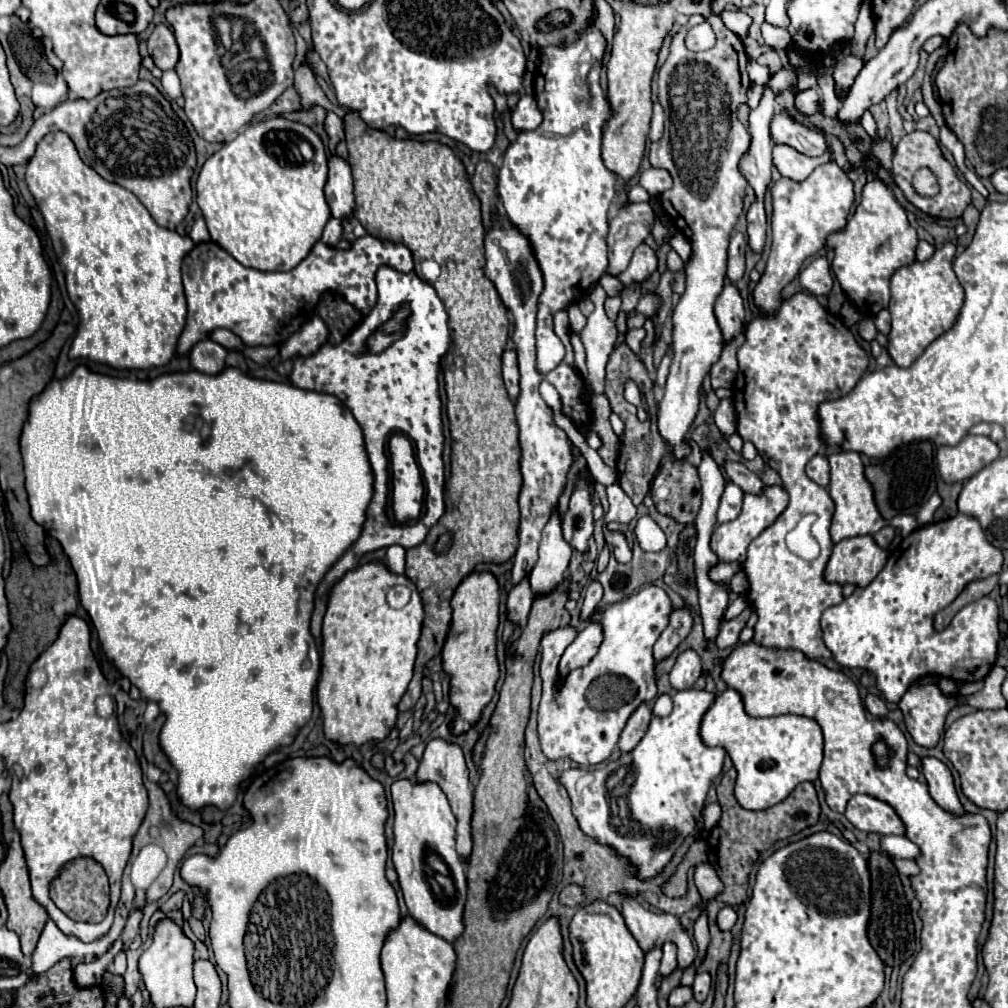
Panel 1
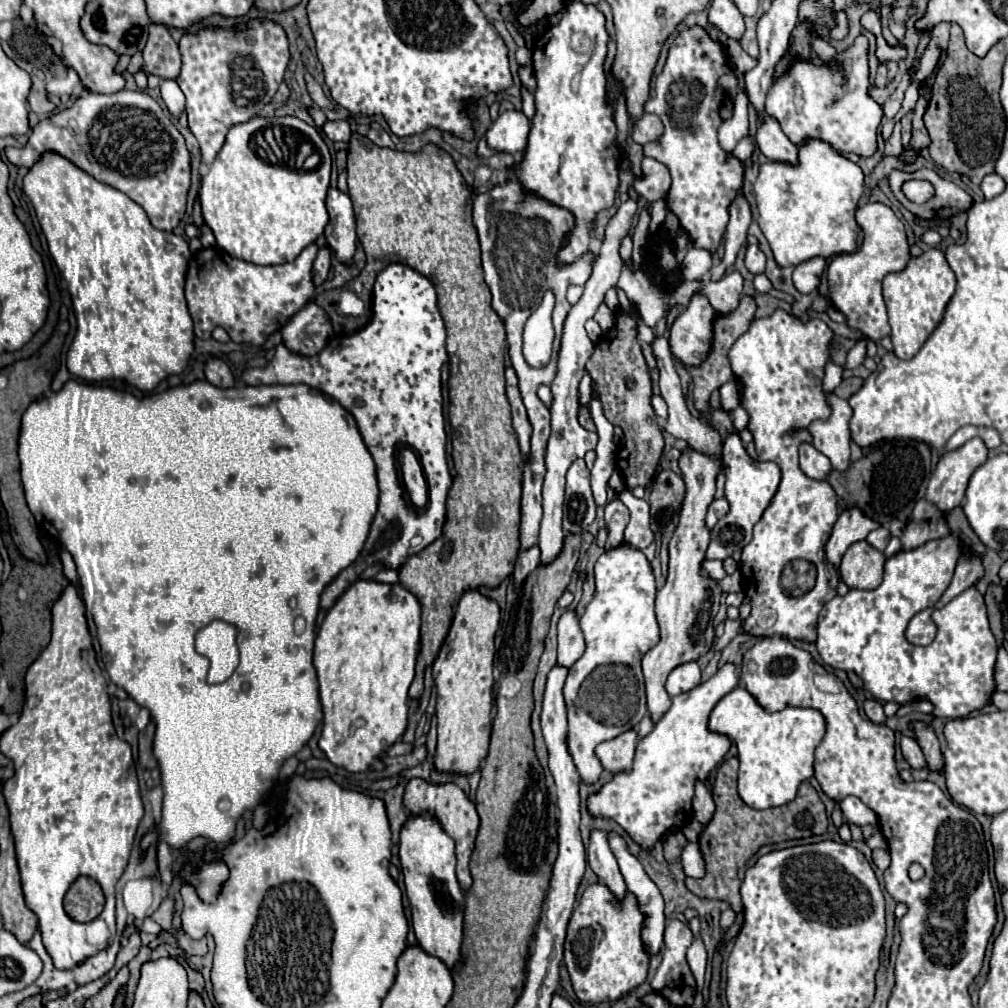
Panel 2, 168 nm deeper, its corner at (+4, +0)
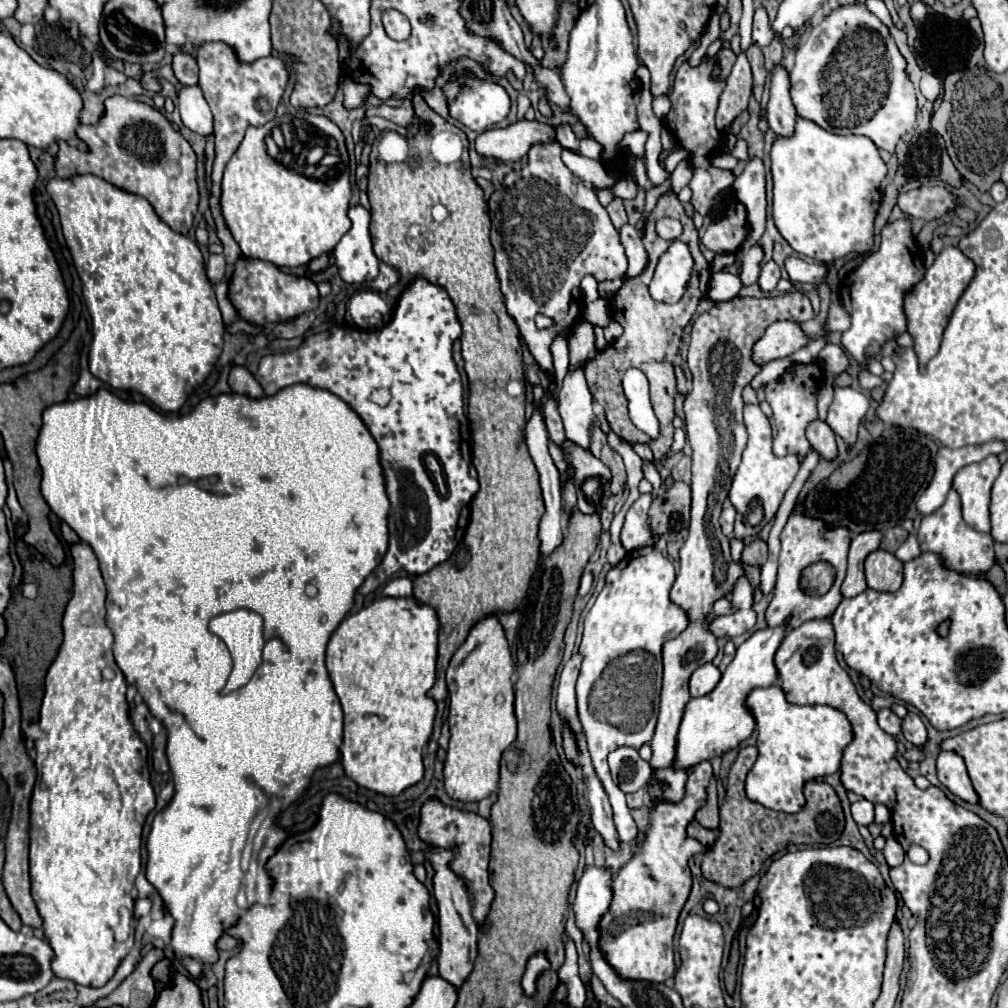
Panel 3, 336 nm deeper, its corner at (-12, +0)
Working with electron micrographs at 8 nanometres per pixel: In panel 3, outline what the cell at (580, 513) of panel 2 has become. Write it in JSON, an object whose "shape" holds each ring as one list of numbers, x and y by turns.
{"shape":[[564,440,562,446,564,462,574,470,572,480,576,486,576,506,584,514,602,512,610,494,610,470,592,456,590,450,580,450,572,442]]}

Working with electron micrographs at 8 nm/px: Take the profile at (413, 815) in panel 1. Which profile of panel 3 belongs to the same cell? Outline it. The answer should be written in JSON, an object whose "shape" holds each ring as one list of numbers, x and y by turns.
{"shape":[[432,848,430,850,430,864,434,866,434,896,438,900,438,926,440,926,440,956,438,956,438,970,446,982,460,988,462,982,468,978,474,958,478,954,478,924,472,918,472,898,466,890,464,878,458,878,450,868,448,862,452,860,452,850]]}

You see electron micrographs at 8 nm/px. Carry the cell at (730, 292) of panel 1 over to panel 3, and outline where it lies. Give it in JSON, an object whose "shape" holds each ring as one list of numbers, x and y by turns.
{"shape":[[760,244,750,246,748,250,738,250,736,252,736,264,740,264,740,280,744,286,756,284,758,274,760,274,760,264,764,260,764,250]]}

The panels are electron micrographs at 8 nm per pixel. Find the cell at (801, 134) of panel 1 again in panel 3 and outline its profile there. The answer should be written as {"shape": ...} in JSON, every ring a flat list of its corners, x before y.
{"shape":[[864,4,840,6,832,10,820,24,812,26,796,48,796,64,790,76,790,96,796,106,796,112,806,120,816,122,820,128,828,132,862,134,868,136,878,148,894,152,898,140,916,122,916,90,906,72,906,60,898,52,898,46,890,36,888,28]]}

